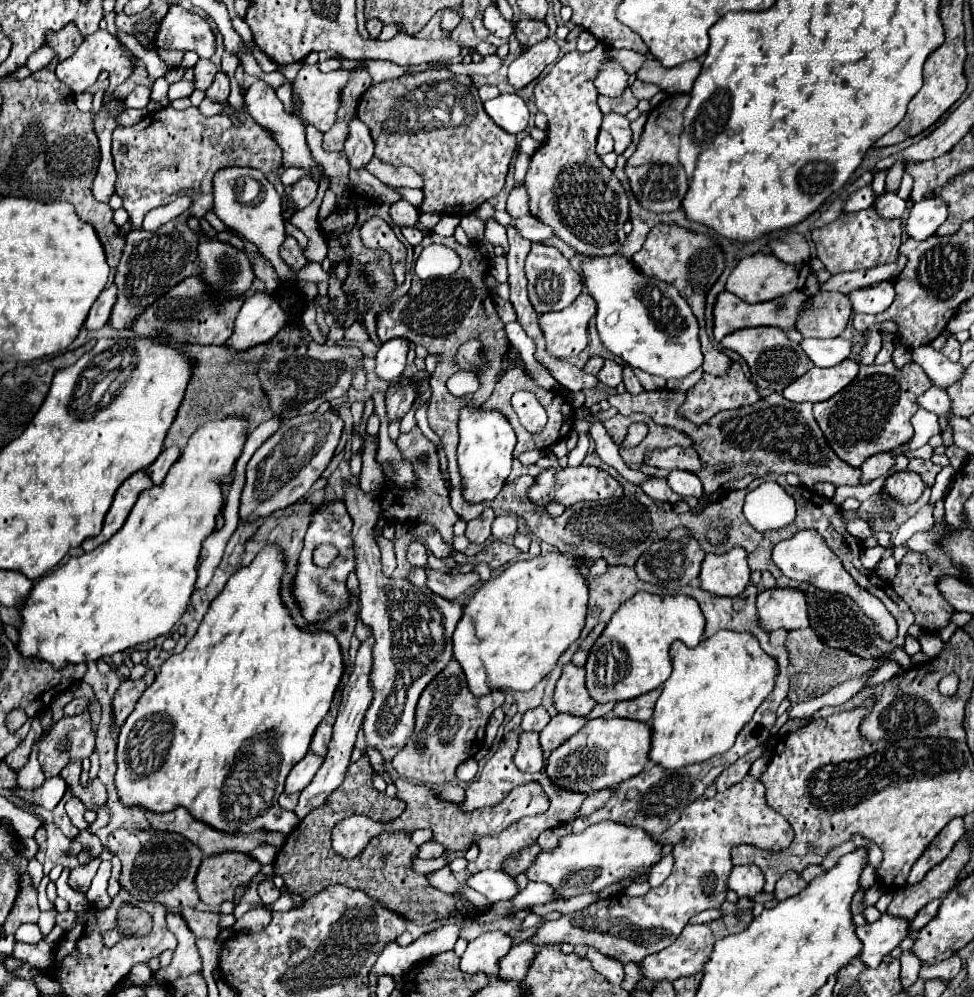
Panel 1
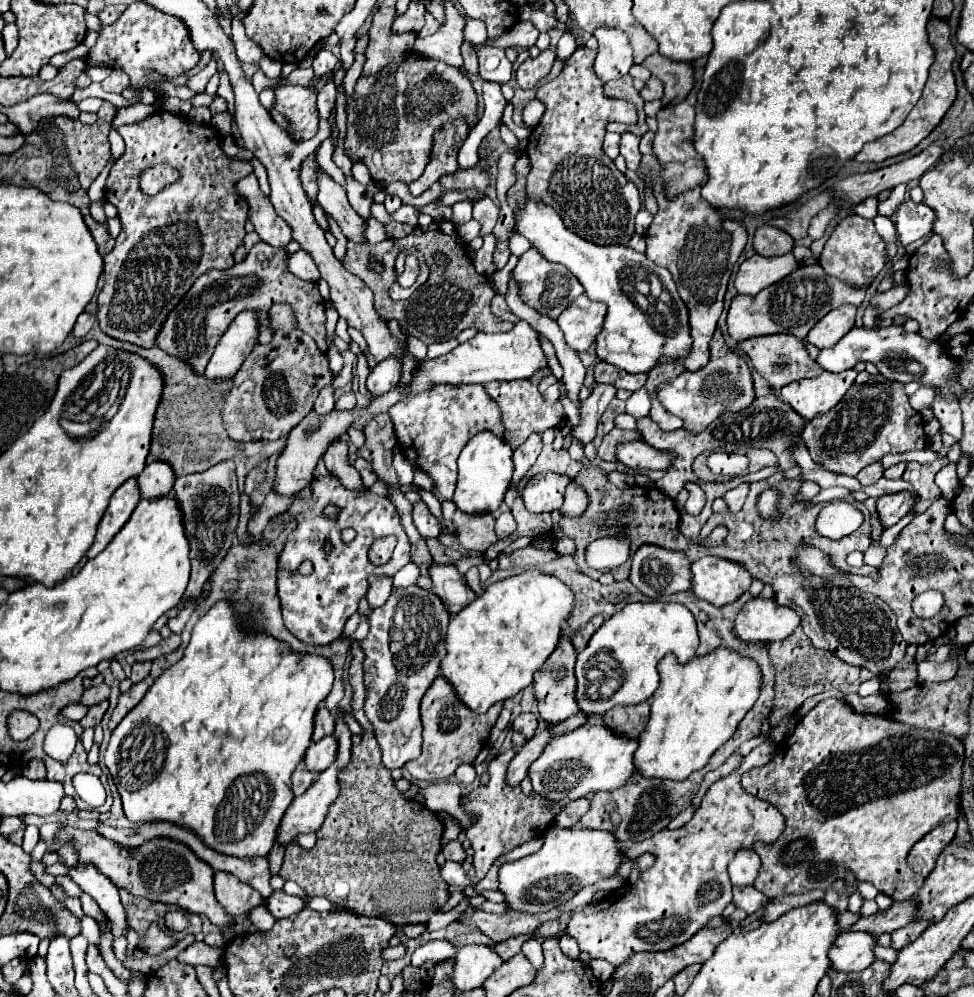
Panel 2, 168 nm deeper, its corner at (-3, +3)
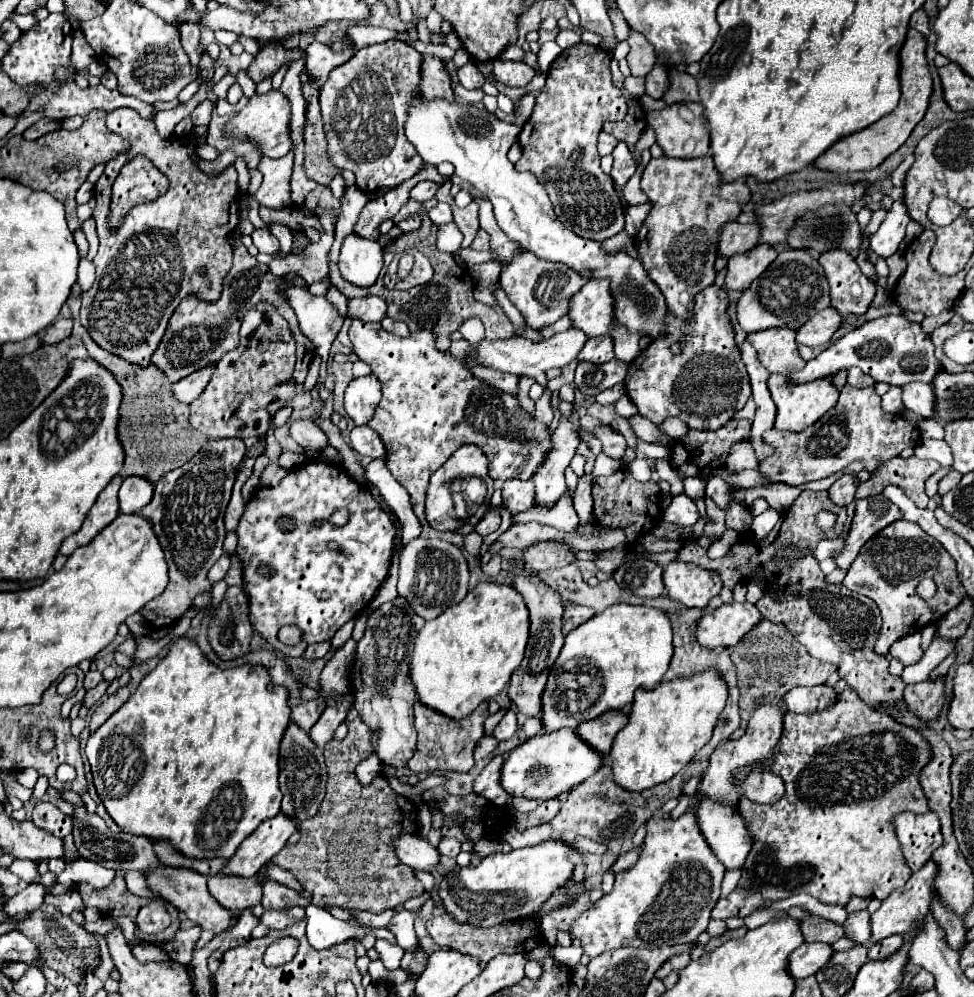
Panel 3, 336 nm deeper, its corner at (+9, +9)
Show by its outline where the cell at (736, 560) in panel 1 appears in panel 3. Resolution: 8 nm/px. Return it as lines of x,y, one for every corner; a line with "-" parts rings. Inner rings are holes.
674,561
666,565
662,579
666,595
672,601
680,601
686,607
704,609
708,601
722,589
722,581
716,573
700,569
694,563

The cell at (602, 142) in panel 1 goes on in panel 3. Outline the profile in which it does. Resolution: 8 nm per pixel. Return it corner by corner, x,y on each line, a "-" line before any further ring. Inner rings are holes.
600,133
598,137
598,153
604,157
604,155
610,155
614,151
614,147
618,145
618,139
614,135
608,135
608,133

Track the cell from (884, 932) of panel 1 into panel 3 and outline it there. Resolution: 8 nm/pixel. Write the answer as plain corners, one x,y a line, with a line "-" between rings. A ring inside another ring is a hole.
804,943
788,955
788,973
792,973
792,979
816,975
828,963
830,955
832,947
826,943

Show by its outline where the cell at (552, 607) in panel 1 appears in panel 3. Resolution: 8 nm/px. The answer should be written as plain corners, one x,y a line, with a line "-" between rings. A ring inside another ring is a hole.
478,583
474,589
468,591
468,595
456,603
450,605
440,617
430,619
424,623
424,627
418,631
410,661
410,681
416,691
416,699
452,719
464,719
468,717
482,701
488,701
496,697
510,681
510,675
524,659
524,649
528,643
528,609
524,605
524,599
520,593
516,593
510,585
500,583

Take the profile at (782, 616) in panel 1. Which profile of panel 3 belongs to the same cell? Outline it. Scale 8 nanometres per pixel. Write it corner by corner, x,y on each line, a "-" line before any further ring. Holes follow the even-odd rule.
748,601
724,603
698,619
696,641
706,649
734,647
760,619
760,611

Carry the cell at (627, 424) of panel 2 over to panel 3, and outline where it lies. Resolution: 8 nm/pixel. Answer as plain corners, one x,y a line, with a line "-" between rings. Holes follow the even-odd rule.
637,438
638,450
650,459
668,459
668,450
654,443
646,443
642,439

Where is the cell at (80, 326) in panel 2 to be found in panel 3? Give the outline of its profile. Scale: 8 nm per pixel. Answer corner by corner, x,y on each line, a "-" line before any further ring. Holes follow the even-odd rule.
58,319
58,321
54,321
54,323
44,331
42,343
46,343
46,345
56,345
56,343
60,343
64,337
68,337
70,333
72,333
72,319

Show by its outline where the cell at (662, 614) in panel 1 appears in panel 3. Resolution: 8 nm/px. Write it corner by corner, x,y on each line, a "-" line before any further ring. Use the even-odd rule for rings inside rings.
612,605
602,613
596,613
584,625
576,627
566,635
564,647
552,665
544,693
542,693
542,733
558,729
576,729
584,721
592,721
606,711
622,711
632,703
636,689
652,689
660,683
662,675
668,669
672,657
672,627
666,613
652,607
634,607
634,605

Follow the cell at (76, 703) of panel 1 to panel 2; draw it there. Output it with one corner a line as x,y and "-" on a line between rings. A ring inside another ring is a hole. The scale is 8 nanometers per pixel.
98,685
98,687
92,687
92,689
86,689
84,693
82,693
82,699
80,699
80,703
82,705
86,705
86,707
92,707
92,705
96,705
96,703
100,703
100,701
104,701
104,699
108,699
108,695
110,695
110,689
108,689
108,685

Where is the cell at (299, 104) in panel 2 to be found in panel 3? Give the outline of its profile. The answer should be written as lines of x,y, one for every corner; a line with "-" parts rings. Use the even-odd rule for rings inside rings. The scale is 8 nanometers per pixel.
268,91
266,95
254,95
248,105
238,111
238,115
230,117
224,135
234,137
238,141
250,141
256,145
260,155
264,157
284,157
290,149
290,137
288,137
288,121
290,121
290,105
288,99
280,91

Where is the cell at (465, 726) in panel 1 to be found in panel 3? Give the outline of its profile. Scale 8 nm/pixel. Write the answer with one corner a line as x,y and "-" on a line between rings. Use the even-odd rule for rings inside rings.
416,701
414,717
416,717
414,725
418,731
418,751
408,761
408,769
412,773
434,773
434,771
466,773
474,767
472,753
474,753
476,743
484,735
484,719
488,717
488,703
482,703
480,707
476,707
476,711
472,715
468,715
466,719
452,721

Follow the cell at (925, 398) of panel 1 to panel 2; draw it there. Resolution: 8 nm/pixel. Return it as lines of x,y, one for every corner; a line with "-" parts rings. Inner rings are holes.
924,387
924,389
918,389
912,397
910,397
910,405
912,405
912,409
916,409
916,411
922,411
922,409
926,409
926,407
930,407
932,405
932,399
934,399
934,389
930,389
930,387

